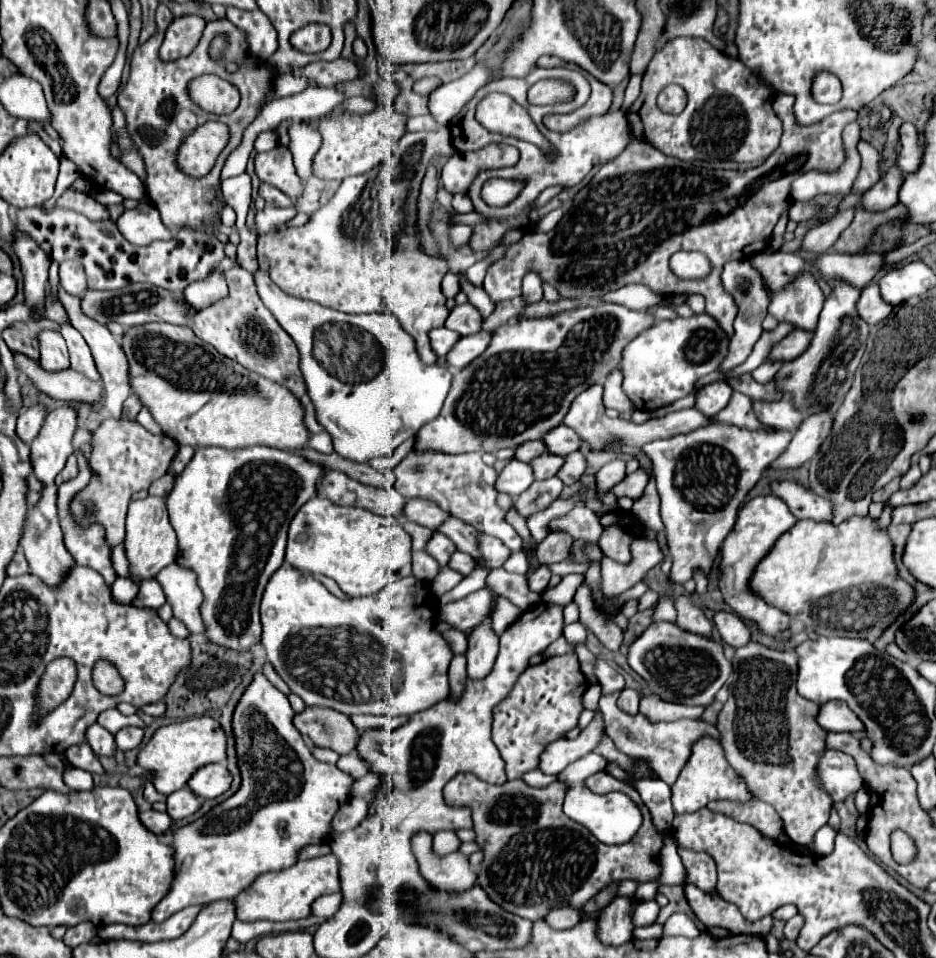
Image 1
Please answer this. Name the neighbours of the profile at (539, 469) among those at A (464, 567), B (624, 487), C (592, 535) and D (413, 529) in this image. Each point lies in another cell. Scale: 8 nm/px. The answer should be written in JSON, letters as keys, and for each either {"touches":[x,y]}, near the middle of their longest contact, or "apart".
{"A":"apart","B":"apart","C":"apart","D":"apart"}

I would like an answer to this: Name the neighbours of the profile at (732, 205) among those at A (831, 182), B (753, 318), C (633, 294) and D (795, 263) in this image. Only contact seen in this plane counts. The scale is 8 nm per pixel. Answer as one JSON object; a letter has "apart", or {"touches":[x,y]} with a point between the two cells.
{"A":{"touches":[822,169]},"B":{"touches":[728,292]},"C":{"touches":[632,284]},"D":{"touches":[756,253]}}

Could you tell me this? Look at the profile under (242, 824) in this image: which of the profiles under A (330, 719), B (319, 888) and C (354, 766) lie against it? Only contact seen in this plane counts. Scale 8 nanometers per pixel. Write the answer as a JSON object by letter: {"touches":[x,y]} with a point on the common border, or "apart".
{"A":{"touches":[298,730]},"B":{"touches":[264,872]},"C":{"touches":[344,772]}}

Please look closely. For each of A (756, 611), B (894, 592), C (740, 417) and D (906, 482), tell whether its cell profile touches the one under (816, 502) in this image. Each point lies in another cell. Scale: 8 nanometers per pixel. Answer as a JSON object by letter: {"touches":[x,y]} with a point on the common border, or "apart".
{"A":{"touches":[785,504]},"B":{"touches":[814,520]},"C":"apart","D":"apart"}

